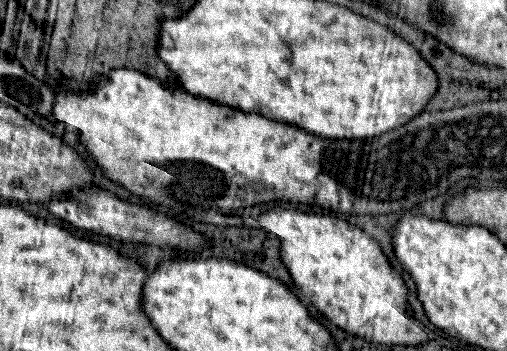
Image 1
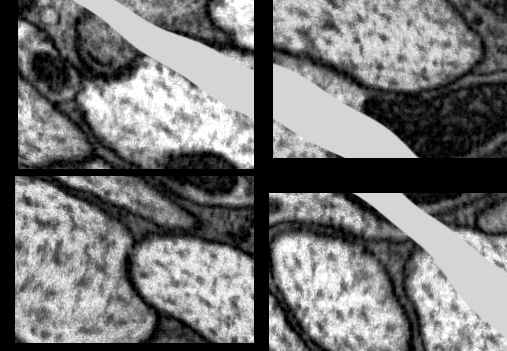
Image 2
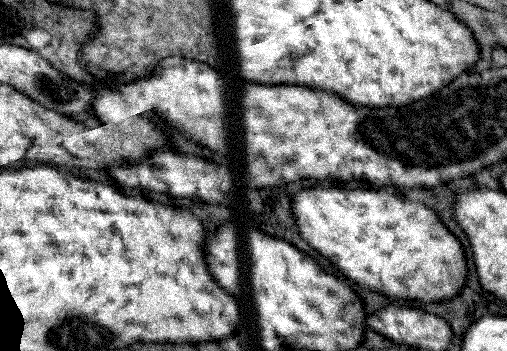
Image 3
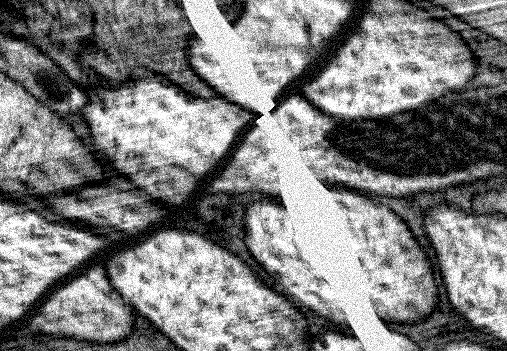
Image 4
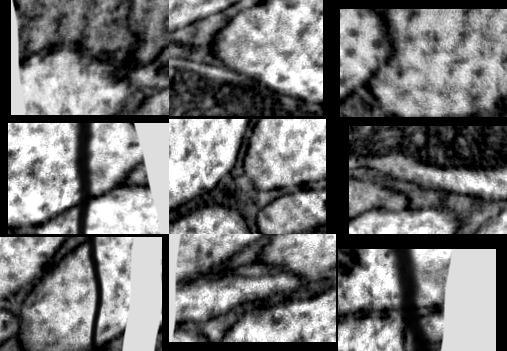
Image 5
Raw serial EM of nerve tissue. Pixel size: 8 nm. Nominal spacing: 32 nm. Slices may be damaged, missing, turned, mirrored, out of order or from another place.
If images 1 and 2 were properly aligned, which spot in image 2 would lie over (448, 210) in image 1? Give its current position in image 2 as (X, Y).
(476, 215)

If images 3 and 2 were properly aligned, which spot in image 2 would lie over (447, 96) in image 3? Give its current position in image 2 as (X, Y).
(457, 90)

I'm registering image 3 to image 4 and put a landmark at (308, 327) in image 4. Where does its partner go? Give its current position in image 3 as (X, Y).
(368, 308)

